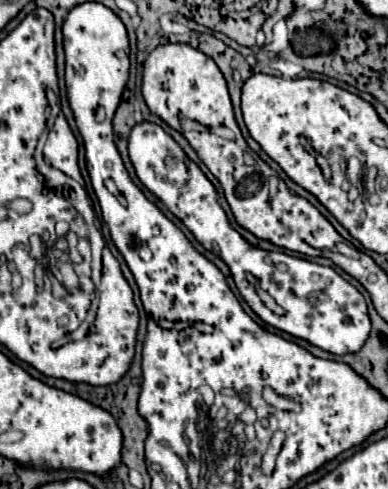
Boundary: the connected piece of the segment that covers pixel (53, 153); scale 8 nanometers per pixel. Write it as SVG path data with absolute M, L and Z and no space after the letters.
M57 116L53 128L49 130L45 144L45 160L84 185L78 166L77 140L63 116Z

